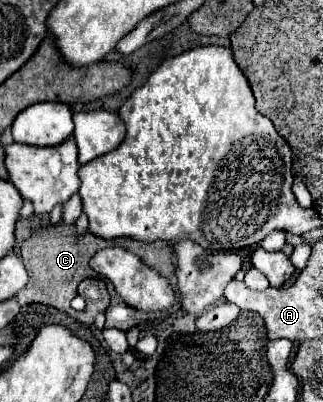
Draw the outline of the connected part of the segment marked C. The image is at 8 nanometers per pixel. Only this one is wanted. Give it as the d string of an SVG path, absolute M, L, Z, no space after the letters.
M67 224L47 226L39 230L21 246L21 258L29 272L29 282L17 294L17 298L21 300L21 304L51 304L53 308L59 308L61 312L77 320L77 312L71 308L71 300L77 296L77 286L81 278L97 276L89 268L89 258L105 246L109 246L109 242L93 236L91 232L87 232L83 238L77 238L75 226L67 226Z

